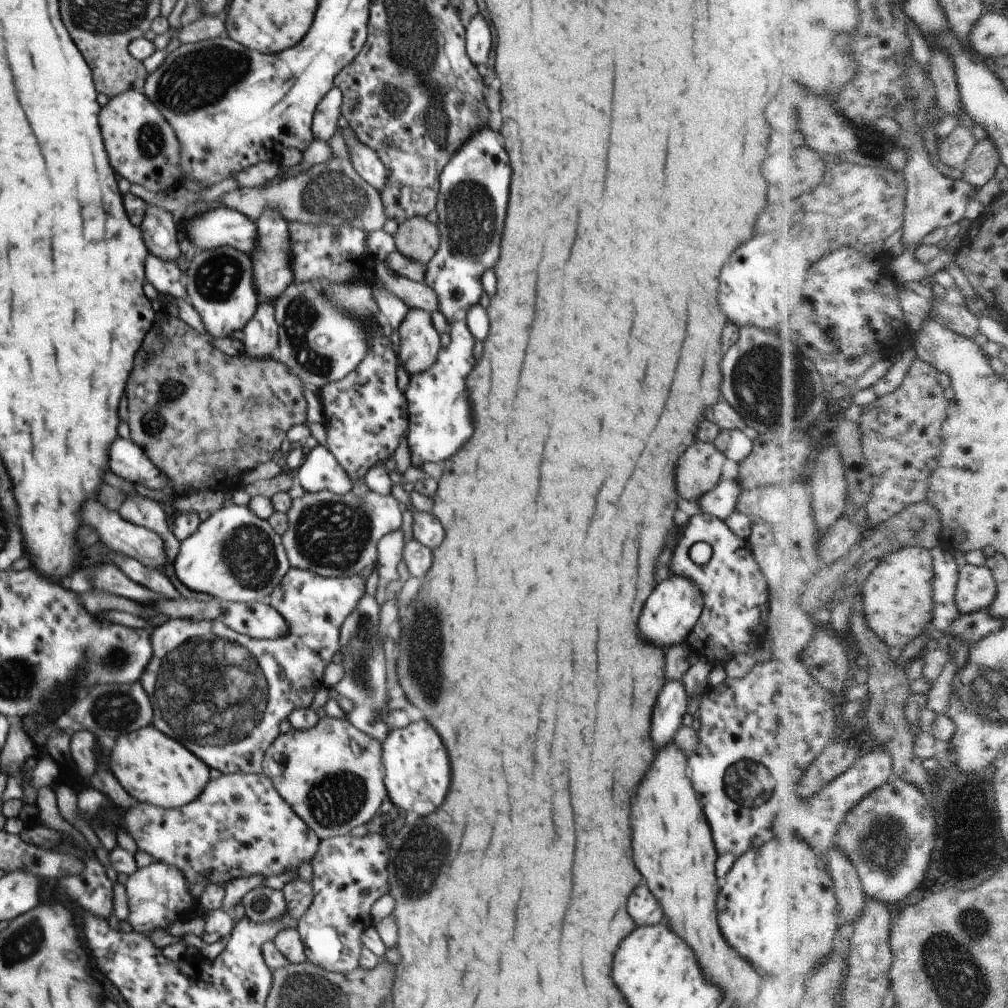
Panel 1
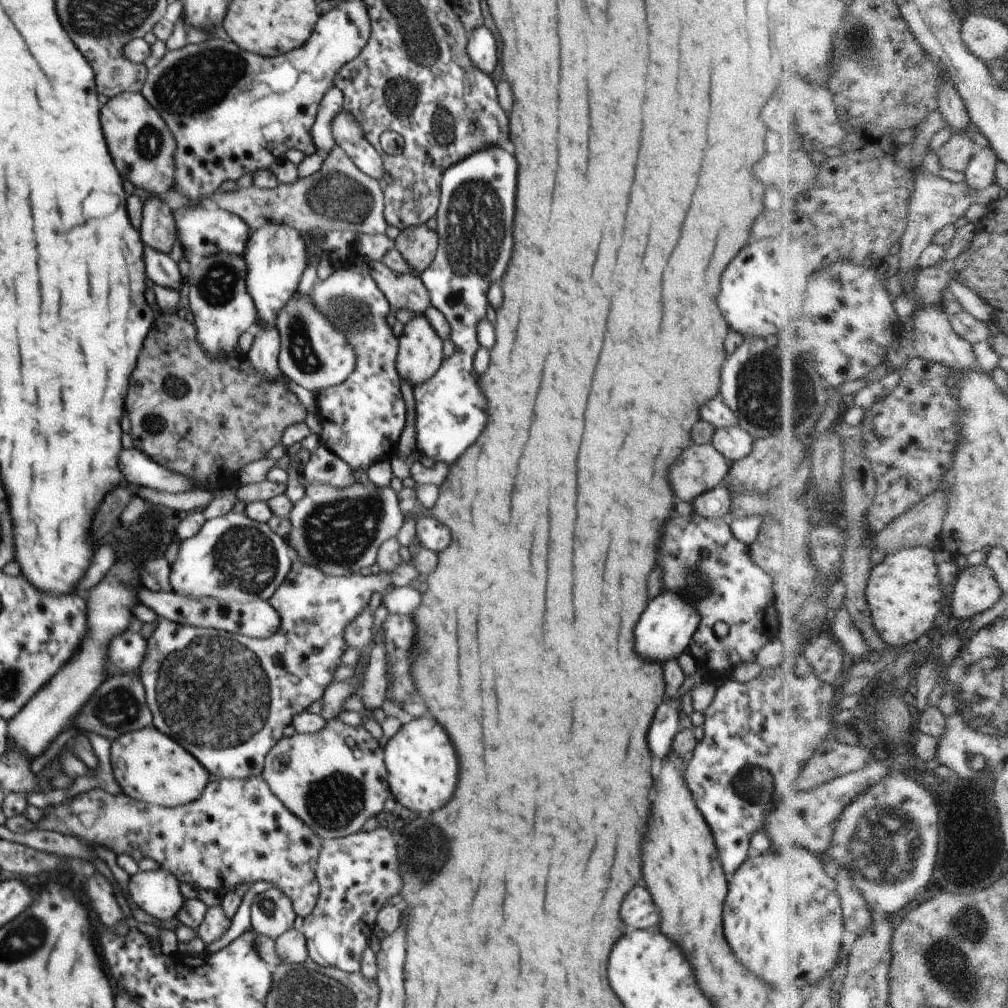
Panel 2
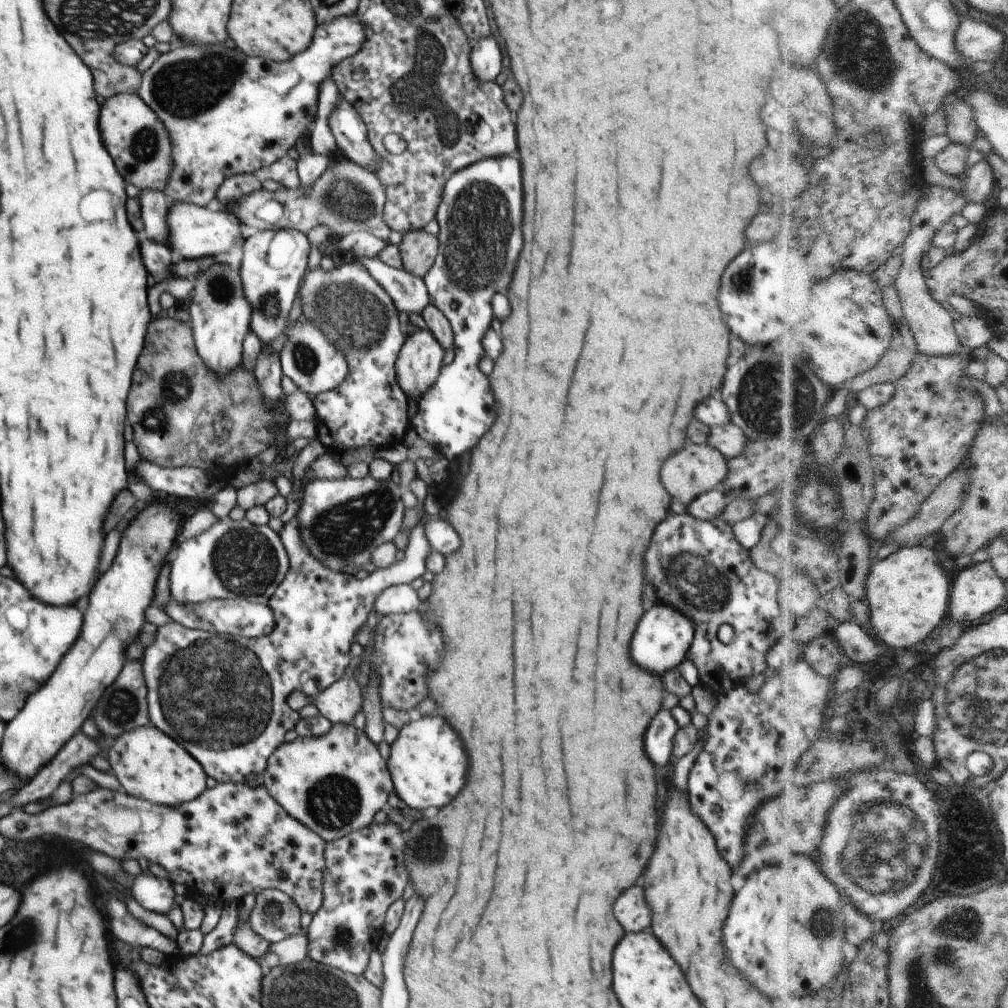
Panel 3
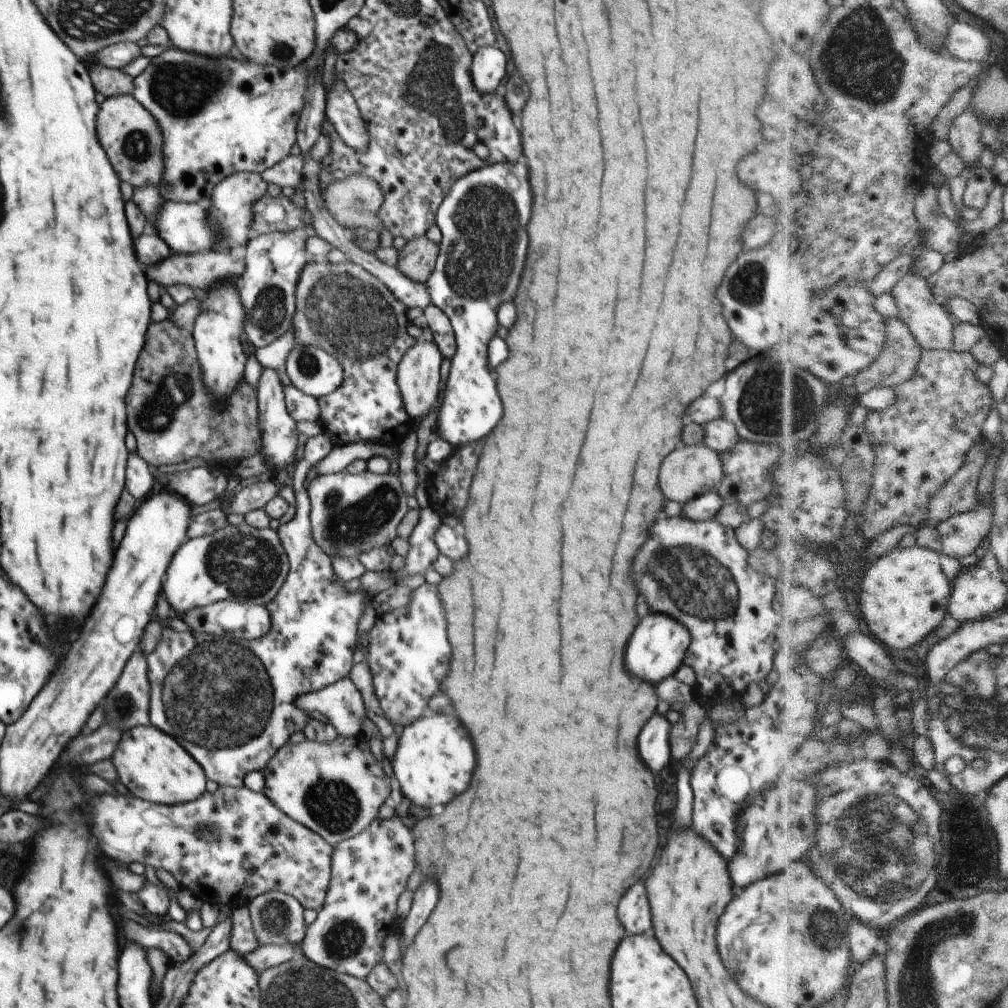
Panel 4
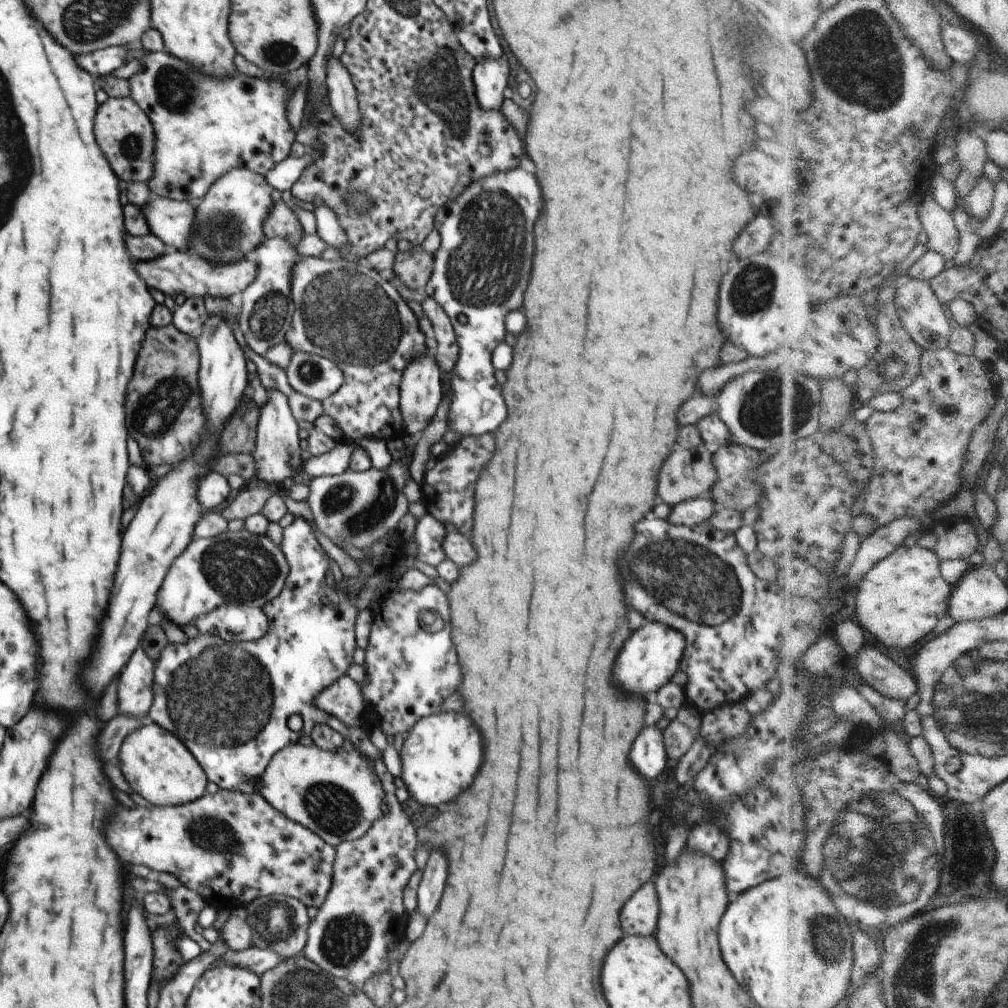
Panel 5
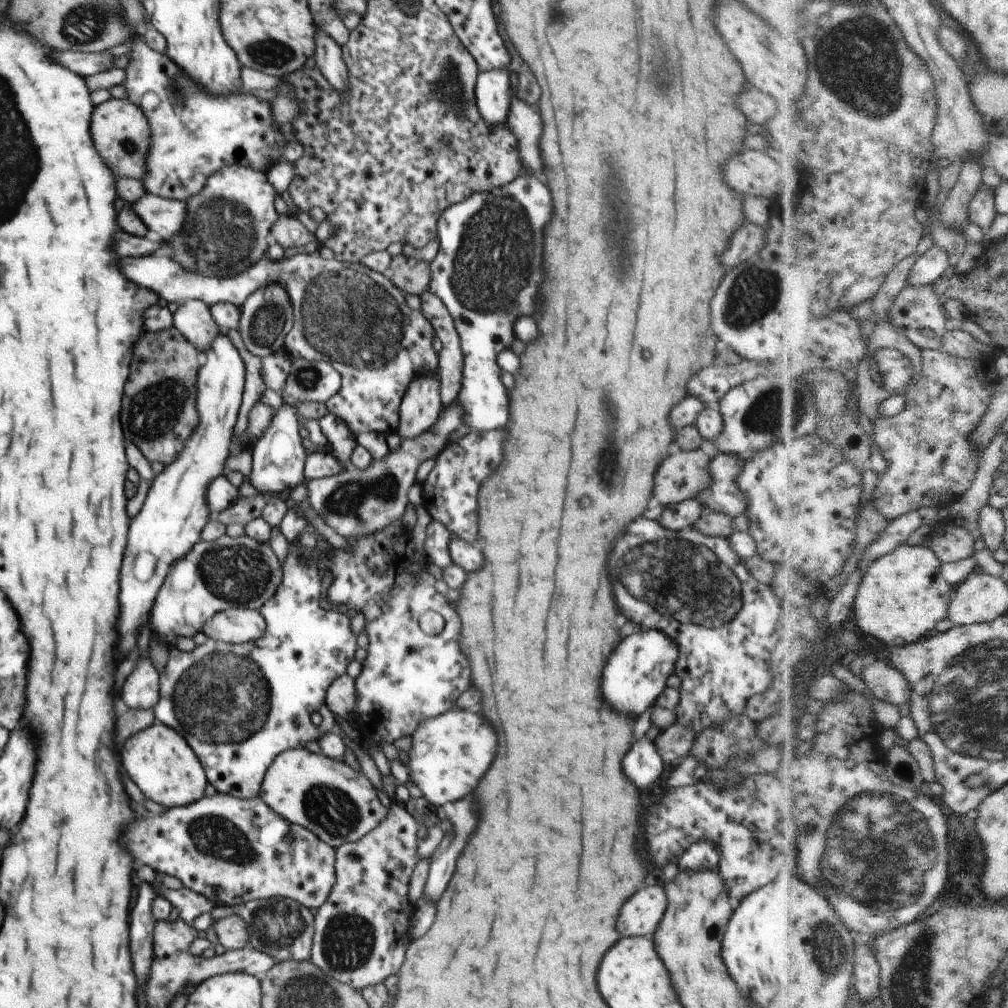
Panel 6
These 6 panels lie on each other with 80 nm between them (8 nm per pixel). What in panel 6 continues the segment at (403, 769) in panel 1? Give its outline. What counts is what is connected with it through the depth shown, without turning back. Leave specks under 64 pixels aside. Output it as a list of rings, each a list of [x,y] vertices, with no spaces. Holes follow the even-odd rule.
[[[450,710],[426,719],[412,734],[410,774],[423,797],[434,806],[460,800],[474,792],[498,750],[498,734],[482,714]]]

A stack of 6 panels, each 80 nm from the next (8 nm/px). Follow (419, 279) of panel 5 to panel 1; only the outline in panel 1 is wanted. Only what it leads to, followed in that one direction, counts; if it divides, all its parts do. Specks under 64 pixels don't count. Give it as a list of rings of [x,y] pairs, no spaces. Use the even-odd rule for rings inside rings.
[[[414,217],[399,225],[393,238],[406,258],[427,265],[440,246],[441,234],[427,218]]]

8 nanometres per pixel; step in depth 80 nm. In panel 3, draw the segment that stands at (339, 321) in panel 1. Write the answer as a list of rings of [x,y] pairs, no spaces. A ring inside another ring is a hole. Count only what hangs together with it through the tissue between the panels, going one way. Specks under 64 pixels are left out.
[[[305,317],[299,318],[295,323],[288,322],[284,333],[288,340],[280,352],[279,360],[283,375],[291,378],[294,384],[308,395],[312,400],[321,393],[337,388],[348,376],[350,366],[338,350],[336,340],[332,340],[322,332],[322,328],[314,326]]]

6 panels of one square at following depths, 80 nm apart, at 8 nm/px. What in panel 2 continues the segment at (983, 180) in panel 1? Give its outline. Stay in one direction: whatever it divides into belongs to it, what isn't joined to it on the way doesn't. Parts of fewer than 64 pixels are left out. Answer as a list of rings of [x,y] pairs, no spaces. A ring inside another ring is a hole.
[[[988,145],[972,157],[963,179],[977,191],[989,189],[997,181],[999,154]]]

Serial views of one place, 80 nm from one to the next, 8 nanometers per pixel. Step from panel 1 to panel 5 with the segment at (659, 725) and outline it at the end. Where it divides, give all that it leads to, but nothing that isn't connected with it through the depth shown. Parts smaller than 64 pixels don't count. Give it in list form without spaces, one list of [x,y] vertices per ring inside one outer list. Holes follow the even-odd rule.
[[[655,725],[644,728],[630,750],[630,764],[636,768],[636,772],[644,780],[654,780],[664,772],[668,759],[663,732]]]

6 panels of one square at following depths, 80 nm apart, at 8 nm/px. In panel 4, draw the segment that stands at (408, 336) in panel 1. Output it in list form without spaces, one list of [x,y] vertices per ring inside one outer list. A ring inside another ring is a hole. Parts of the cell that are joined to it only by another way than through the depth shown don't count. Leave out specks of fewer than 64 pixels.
[[[416,340],[414,346],[410,346],[406,350],[406,354],[402,356],[402,360],[398,362],[396,380],[400,394],[402,394],[404,408],[406,408],[406,413],[412,421],[423,419],[434,408],[434,404],[438,402],[442,360],[442,354],[434,342]]]

